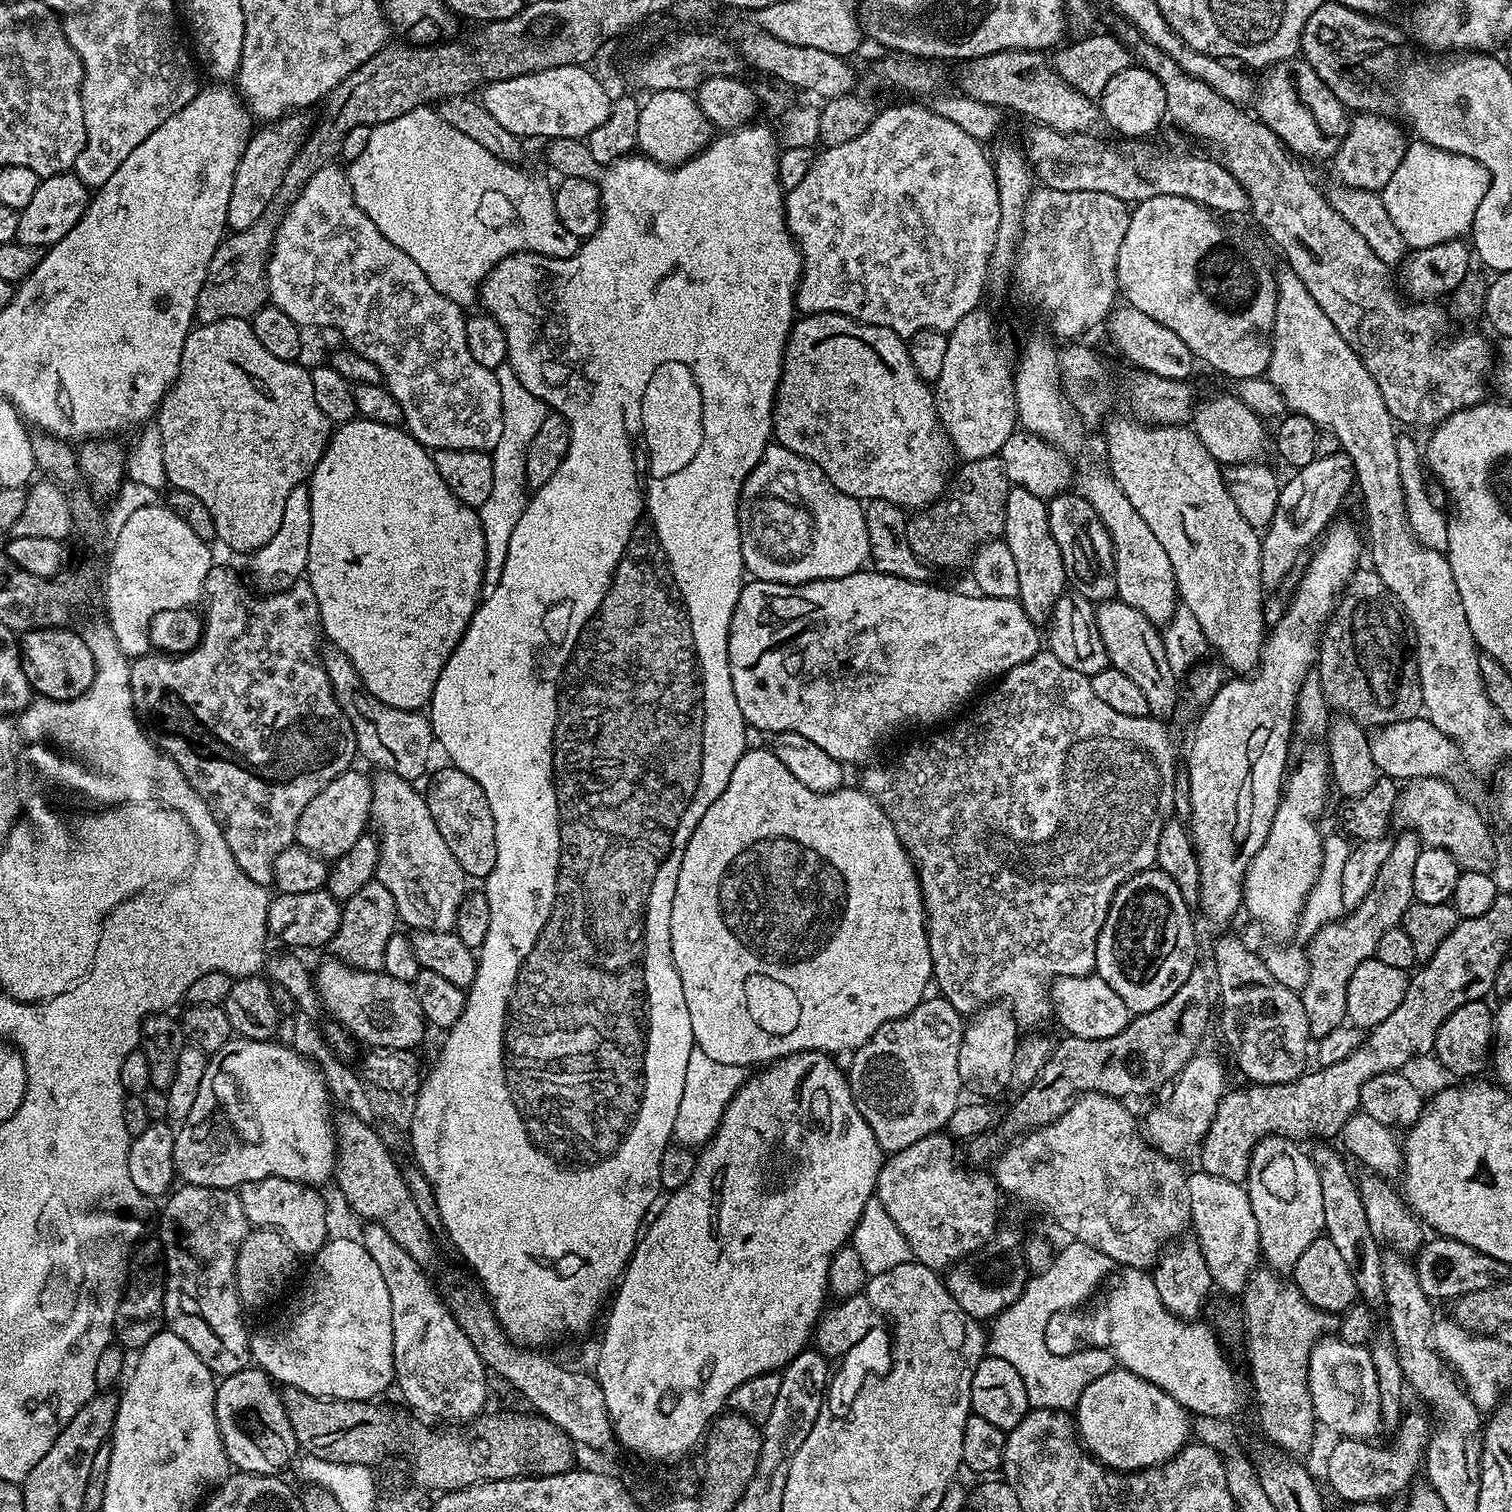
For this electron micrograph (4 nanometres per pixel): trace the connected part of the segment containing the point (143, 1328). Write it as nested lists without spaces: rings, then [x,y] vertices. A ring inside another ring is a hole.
[[[148,1238],[133,1251],[132,1258],[128,1262],[128,1281],[124,1283],[124,1297],[118,1302],[118,1310],[114,1314],[115,1343],[125,1350],[139,1350],[150,1342],[159,1332],[165,1331],[164,1323],[164,1249],[160,1247],[160,1241],[156,1238]]]

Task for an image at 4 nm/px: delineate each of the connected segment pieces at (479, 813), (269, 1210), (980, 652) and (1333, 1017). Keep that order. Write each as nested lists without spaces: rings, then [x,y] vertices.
[[[445,766],[441,772],[434,772],[431,773],[432,781],[426,791],[430,818],[434,818],[434,826],[438,826],[442,839],[446,846],[450,846],[450,854],[454,854],[458,866],[462,866],[465,877],[472,879],[473,876],[477,882],[483,881],[494,870],[494,862],[498,858],[494,814],[490,814],[490,802],[486,802],[482,786],[478,786],[470,774],[451,766]]]
[[[281,1176],[251,1180],[240,1185],[242,1210],[246,1210],[249,1225],[258,1228],[272,1228],[283,1234],[288,1245],[301,1257],[311,1258],[329,1239],[328,1208],[315,1187],[299,1184]]]
[[[861,570],[854,574],[846,574],[846,578],[811,580],[809,584],[779,584],[773,580],[749,579],[738,594],[738,602],[730,618],[728,635],[730,678],[734,682],[734,698],[738,698],[738,710],[742,710],[745,725],[753,729],[756,727],[758,731],[769,732],[769,734],[777,732],[802,734],[805,738],[810,738],[810,742],[816,743],[821,750],[826,750],[830,758],[845,766],[867,765],[873,759],[872,751],[883,740],[890,739],[895,732],[900,732],[903,728],[929,727],[928,729],[931,729],[933,726],[943,725],[945,721],[955,717],[961,711],[959,708],[968,699],[971,701],[981,691],[980,684],[991,685],[997,678],[1003,678],[1014,666],[1034,658],[1042,648],[1041,629],[1028,617],[1019,599],[1007,600],[981,594],[973,595],[951,592],[948,588],[935,588],[932,582],[903,580],[875,570]]]
[[[1411,830],[1399,834],[1400,837],[1392,840],[1390,854],[1386,854],[1386,862],[1382,862],[1382,870],[1378,870],[1378,878],[1370,894],[1366,894],[1360,904],[1340,919],[1322,926],[1322,930],[1318,930],[1318,934],[1307,941],[1308,981],[1302,990],[1302,997],[1313,1037],[1324,1036],[1345,1023],[1348,1015],[1346,990],[1350,986],[1350,974],[1354,974],[1362,962],[1375,957],[1382,934],[1391,928],[1401,927],[1406,910],[1415,901],[1414,865],[1418,863],[1422,845],[1419,836]]]

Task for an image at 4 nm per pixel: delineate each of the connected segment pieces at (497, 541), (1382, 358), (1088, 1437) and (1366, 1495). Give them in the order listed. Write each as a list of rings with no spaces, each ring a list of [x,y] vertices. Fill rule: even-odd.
[[[508,363],[495,369],[498,378],[498,390],[502,390],[502,434],[498,437],[498,446],[494,446],[490,453],[494,466],[494,487],[490,489],[490,498],[482,502],[478,510],[482,538],[486,538],[486,560],[484,562],[485,593],[492,592],[494,586],[502,578],[502,570],[506,566],[506,554],[510,554],[510,534],[514,534],[514,526],[518,526],[518,518],[522,518],[522,510],[530,499],[529,489],[526,487],[524,467],[526,466],[526,450],[542,427],[542,422],[550,414],[547,404],[543,404],[514,374]]]
[[[1120,22],[1117,28],[1114,28],[1115,35],[1119,36],[1125,44],[1129,45],[1134,53],[1135,59],[1138,61],[1139,67],[1145,68],[1150,74],[1154,74],[1154,78],[1158,78],[1158,82],[1162,82],[1162,90],[1166,90],[1166,116],[1169,121],[1173,120],[1182,131],[1188,136],[1193,136],[1196,140],[1208,144],[1211,158],[1216,160],[1221,166],[1225,167],[1241,183],[1242,189],[1245,190],[1249,198],[1248,207],[1250,215],[1260,223],[1259,231],[1263,233],[1269,241],[1270,239],[1276,243],[1278,251],[1284,255],[1283,263],[1287,267],[1294,270],[1294,274],[1298,274],[1298,278],[1302,278],[1302,286],[1306,286],[1306,290],[1310,290],[1310,298],[1314,298],[1314,302],[1318,302],[1318,306],[1322,310],[1322,314],[1326,314],[1326,318],[1330,318],[1330,322],[1334,322],[1334,330],[1338,330],[1338,334],[1342,334],[1342,338],[1346,338],[1346,342],[1350,346],[1350,350],[1354,350],[1354,354],[1358,354],[1358,358],[1366,366],[1366,370],[1374,378],[1374,382],[1378,382],[1378,390],[1382,390],[1382,398],[1386,402],[1386,410],[1390,410],[1393,421],[1404,424],[1417,424],[1420,428],[1431,430],[1436,425],[1442,423],[1446,418],[1450,418],[1450,414],[1454,414],[1463,408],[1469,408],[1475,404],[1485,403],[1488,388],[1484,385],[1484,379],[1488,376],[1488,371],[1494,368],[1494,344],[1491,344],[1484,336],[1479,336],[1476,332],[1464,332],[1461,336],[1456,336],[1453,340],[1440,340],[1444,336],[1444,331],[1448,328],[1448,316],[1439,307],[1436,302],[1409,302],[1407,299],[1400,300],[1401,293],[1394,287],[1394,276],[1390,273],[1389,265],[1382,262],[1382,258],[1378,258],[1378,254],[1374,254],[1374,250],[1370,250],[1370,246],[1366,243],[1366,238],[1362,238],[1362,234],[1358,234],[1358,230],[1354,230],[1354,226],[1350,226],[1350,222],[1346,222],[1346,218],[1342,218],[1342,214],[1338,214],[1338,210],[1334,210],[1334,206],[1328,204],[1328,199],[1323,191],[1319,192],[1308,172],[1303,168],[1305,165],[1299,159],[1294,158],[1293,153],[1285,148],[1284,143],[1274,134],[1274,130],[1270,130],[1255,115],[1252,116],[1241,105],[1230,102],[1226,98],[1222,98],[1216,90],[1210,90],[1210,86],[1206,86],[1206,82],[1202,82],[1198,78],[1194,78],[1190,74],[1186,74],[1186,70],[1182,70],[1182,66],[1178,66],[1178,62],[1174,62],[1174,58],[1170,58],[1170,54],[1166,54],[1162,50],[1158,50],[1158,46],[1148,43],[1141,37],[1140,31],[1132,27],[1127,22]]]
[[[1119,1366],[1094,1378],[1082,1390],[1074,1423],[1081,1445],[1105,1468],[1123,1473],[1155,1468],[1174,1459],[1189,1443],[1194,1428],[1188,1409],[1170,1398],[1166,1390]]]
[[[1409,1411],[1404,1419],[1400,1421],[1400,1427],[1395,1433],[1393,1442],[1389,1448],[1379,1448],[1376,1442],[1367,1440],[1353,1440],[1351,1438],[1340,1438],[1336,1445],[1328,1452],[1328,1461],[1324,1464],[1324,1472],[1328,1475],[1328,1484],[1338,1499],[1348,1504],[1366,1504],[1369,1502],[1382,1502],[1386,1496],[1396,1496],[1400,1491],[1407,1489],[1417,1479],[1416,1471],[1422,1468],[1422,1457],[1428,1449],[1428,1438],[1430,1435],[1430,1420],[1427,1415],[1419,1416],[1418,1413]]]

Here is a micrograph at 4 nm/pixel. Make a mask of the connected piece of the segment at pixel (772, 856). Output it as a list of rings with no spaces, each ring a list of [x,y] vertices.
[[[749,747],[742,754],[742,758],[738,758],[738,766],[734,766],[734,774],[730,774],[730,782],[726,786],[726,790],[722,790],[722,794],[718,794],[718,798],[714,798],[710,810],[706,810],[706,814],[702,814],[702,822],[698,822],[698,826],[694,826],[694,834],[690,834],[690,842],[686,842],[686,850],[682,854],[682,866],[678,870],[678,886],[674,890],[674,906],[670,910],[670,946],[672,947],[674,966],[678,970],[678,978],[682,978],[682,994],[686,994],[686,1010],[690,1010],[690,1026],[694,1034],[694,1045],[702,1050],[702,1054],[714,1058],[714,1062],[726,1062],[726,1066],[738,1066],[748,1070],[753,1066],[767,1066],[774,1060],[783,1060],[785,1056],[793,1056],[796,1052],[826,1052],[829,1054],[845,1052],[845,1054],[851,1054],[856,1049],[861,1048],[886,1022],[910,1014],[910,1010],[914,1010],[914,1006],[918,1006],[920,1001],[925,999],[926,993],[929,991],[929,989],[927,990],[928,984],[930,988],[933,983],[930,942],[928,941],[928,918],[924,915],[924,899],[920,889],[920,879],[916,876],[915,868],[912,867],[912,859],[908,857],[908,852],[902,846],[890,818],[886,818],[882,806],[878,806],[878,802],[873,796],[868,795],[863,787],[848,787],[841,786],[832,792],[810,790],[807,786],[802,786],[802,782],[798,782],[798,778],[794,778],[794,774],[790,774],[790,770],[786,770],[786,766],[782,766],[782,762],[778,762],[776,755],[767,747]]]

